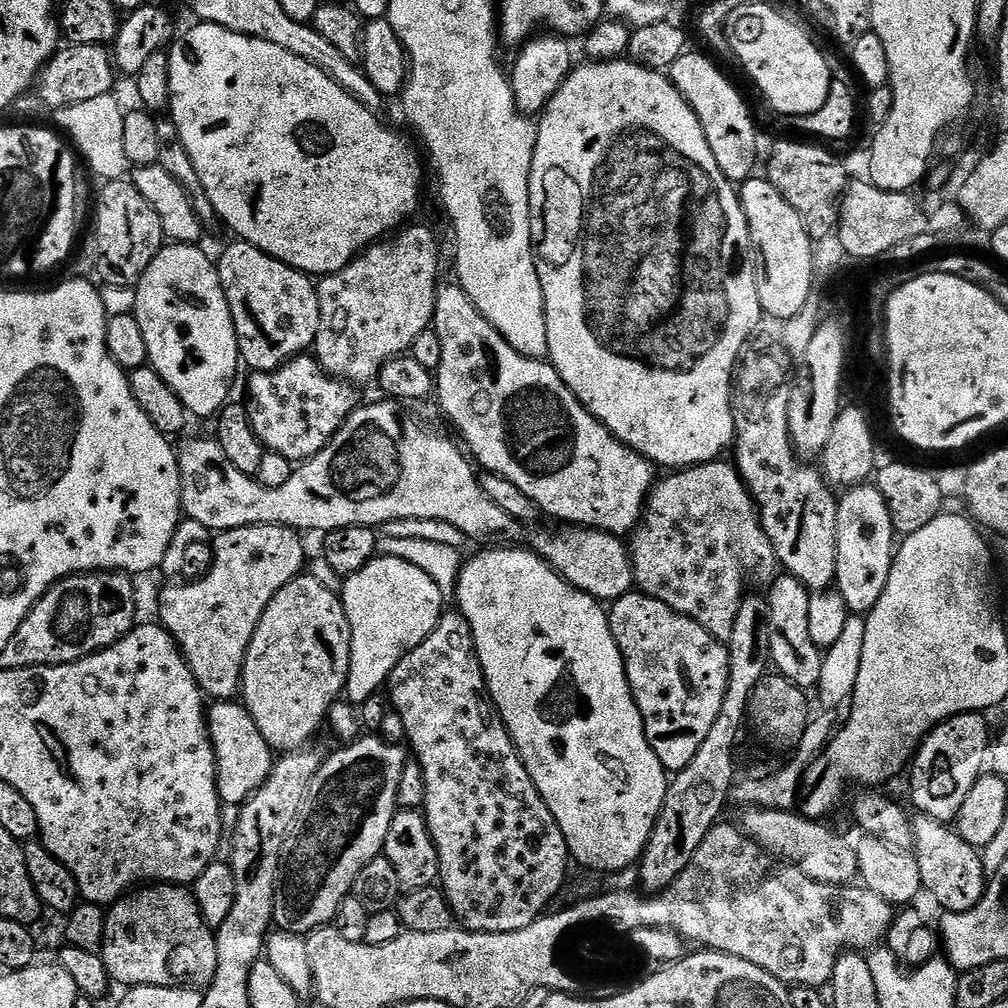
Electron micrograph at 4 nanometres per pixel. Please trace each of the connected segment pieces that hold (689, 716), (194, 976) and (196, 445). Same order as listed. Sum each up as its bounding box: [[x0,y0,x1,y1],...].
[[608,590,728,774],[102,883,218,988],[178,404,521,542]]

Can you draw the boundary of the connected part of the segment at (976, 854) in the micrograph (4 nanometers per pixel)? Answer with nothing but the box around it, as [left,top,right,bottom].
[911,813,988,914]

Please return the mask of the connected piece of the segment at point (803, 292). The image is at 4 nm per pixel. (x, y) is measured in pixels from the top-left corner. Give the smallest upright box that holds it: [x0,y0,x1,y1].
[739,178,814,322]

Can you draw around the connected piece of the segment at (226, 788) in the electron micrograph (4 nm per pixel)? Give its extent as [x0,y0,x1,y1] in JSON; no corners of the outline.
[206,702,274,806]

